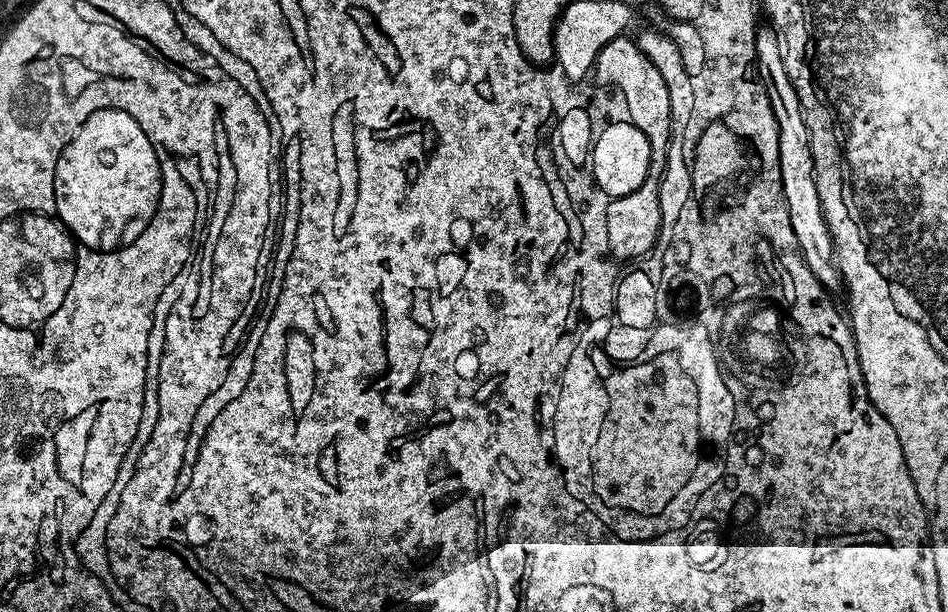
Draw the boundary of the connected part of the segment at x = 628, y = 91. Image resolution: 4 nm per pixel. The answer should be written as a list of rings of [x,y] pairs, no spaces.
[[[627,35],[614,38],[598,54],[594,65],[594,76],[605,80],[608,84],[617,84],[624,95],[624,104],[628,107],[627,119],[650,142],[652,147],[651,167],[656,170],[663,169],[668,163],[668,141],[672,139],[674,121],[672,121],[672,104],[674,97],[670,94],[668,83],[658,74],[658,66],[640,52],[640,45],[635,39],[628,40]]]

